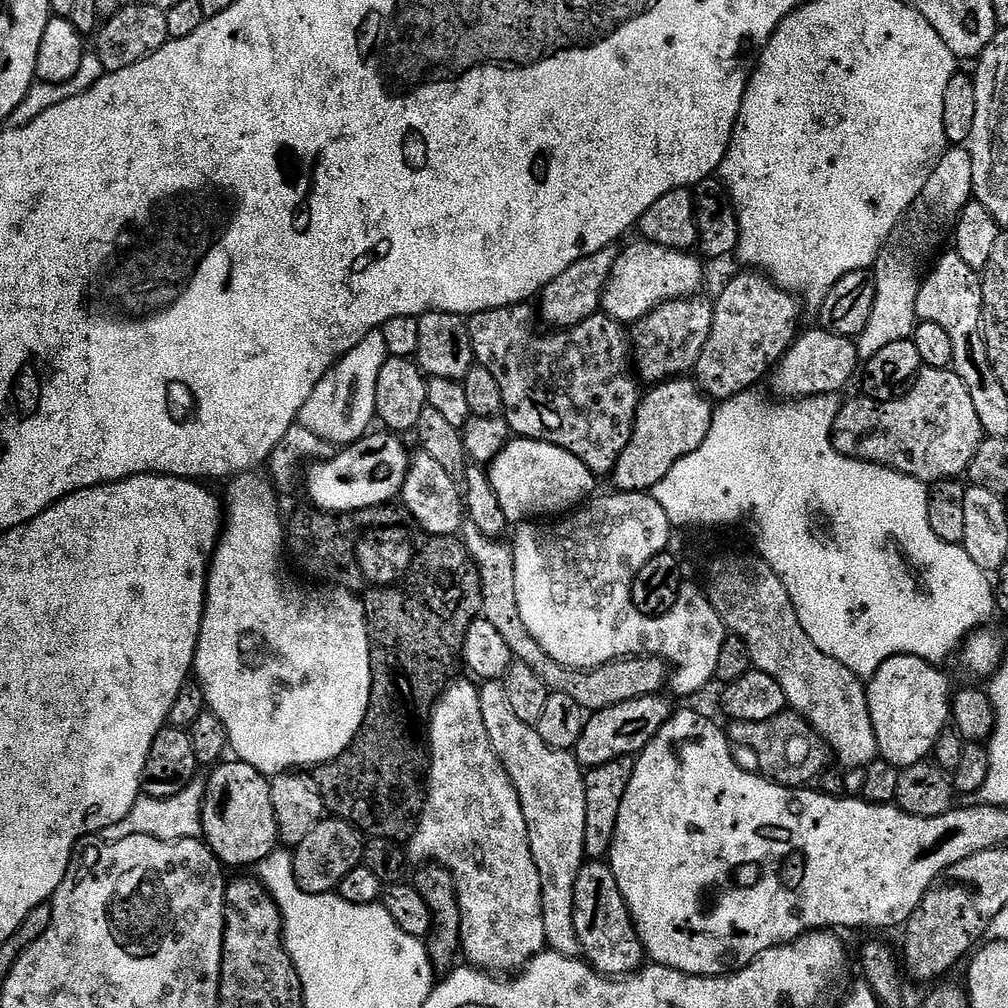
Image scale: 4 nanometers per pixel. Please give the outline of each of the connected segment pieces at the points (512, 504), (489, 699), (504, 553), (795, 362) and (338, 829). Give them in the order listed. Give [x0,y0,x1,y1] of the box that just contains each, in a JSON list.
[[487,438,598,526],[479,681,586,957],[462,522,632,713],[778,330,862,398],[292,818,364,896]]

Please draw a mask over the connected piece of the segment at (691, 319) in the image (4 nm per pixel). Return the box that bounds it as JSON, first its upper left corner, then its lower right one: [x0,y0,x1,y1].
[630,298,713,386]

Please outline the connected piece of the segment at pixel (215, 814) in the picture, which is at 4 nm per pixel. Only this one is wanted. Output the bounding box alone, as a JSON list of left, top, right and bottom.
[202,758,277,870]

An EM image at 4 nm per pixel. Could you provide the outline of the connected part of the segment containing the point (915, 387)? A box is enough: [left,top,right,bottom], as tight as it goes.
[832,367,985,480]

